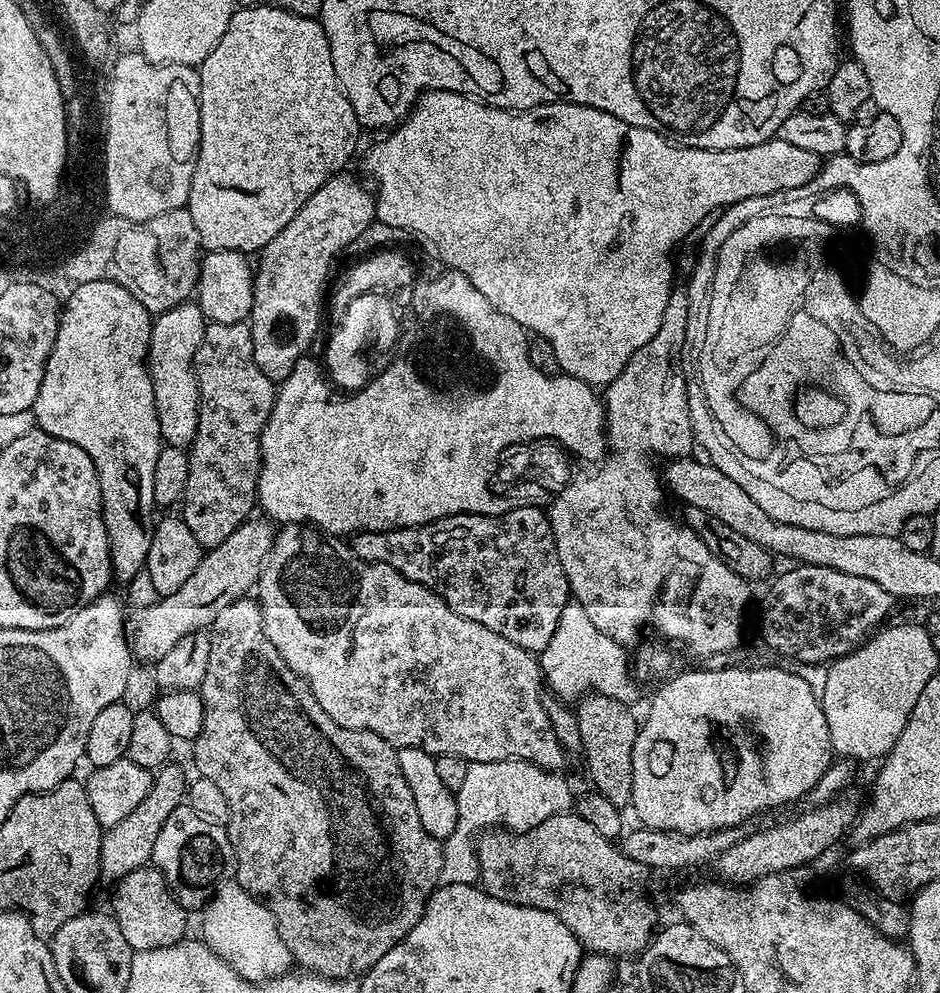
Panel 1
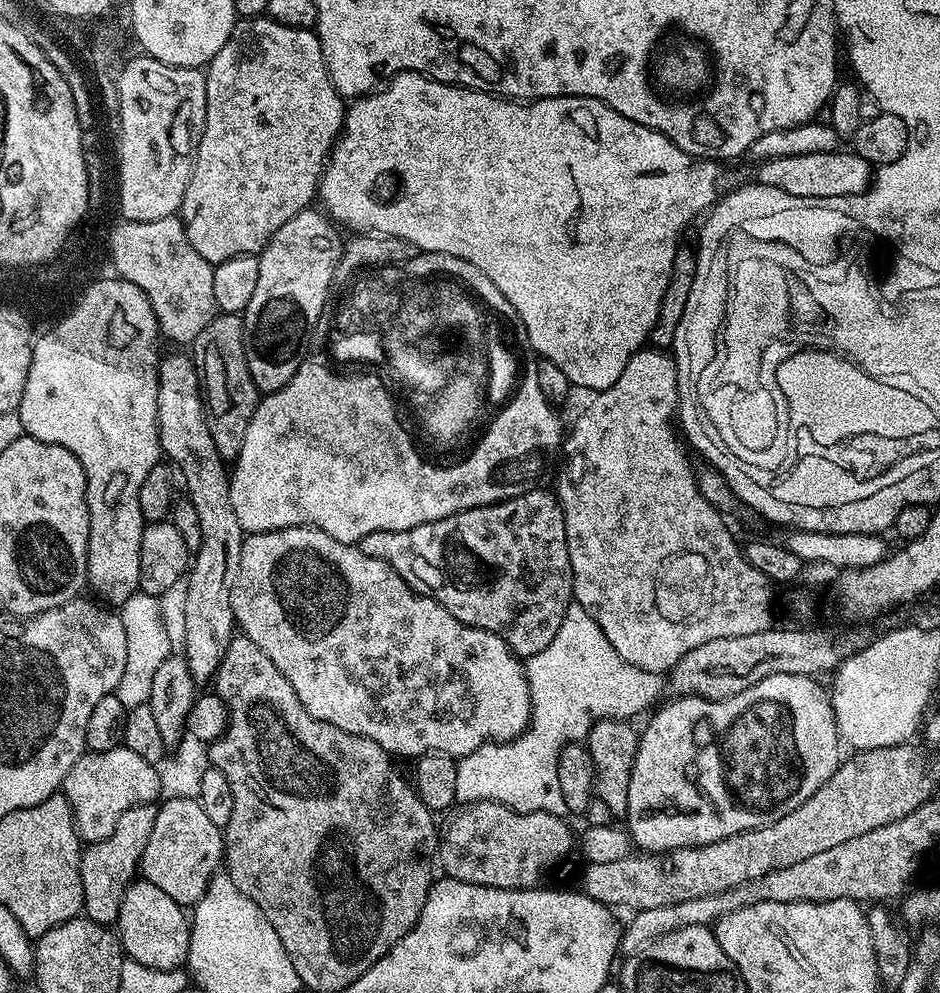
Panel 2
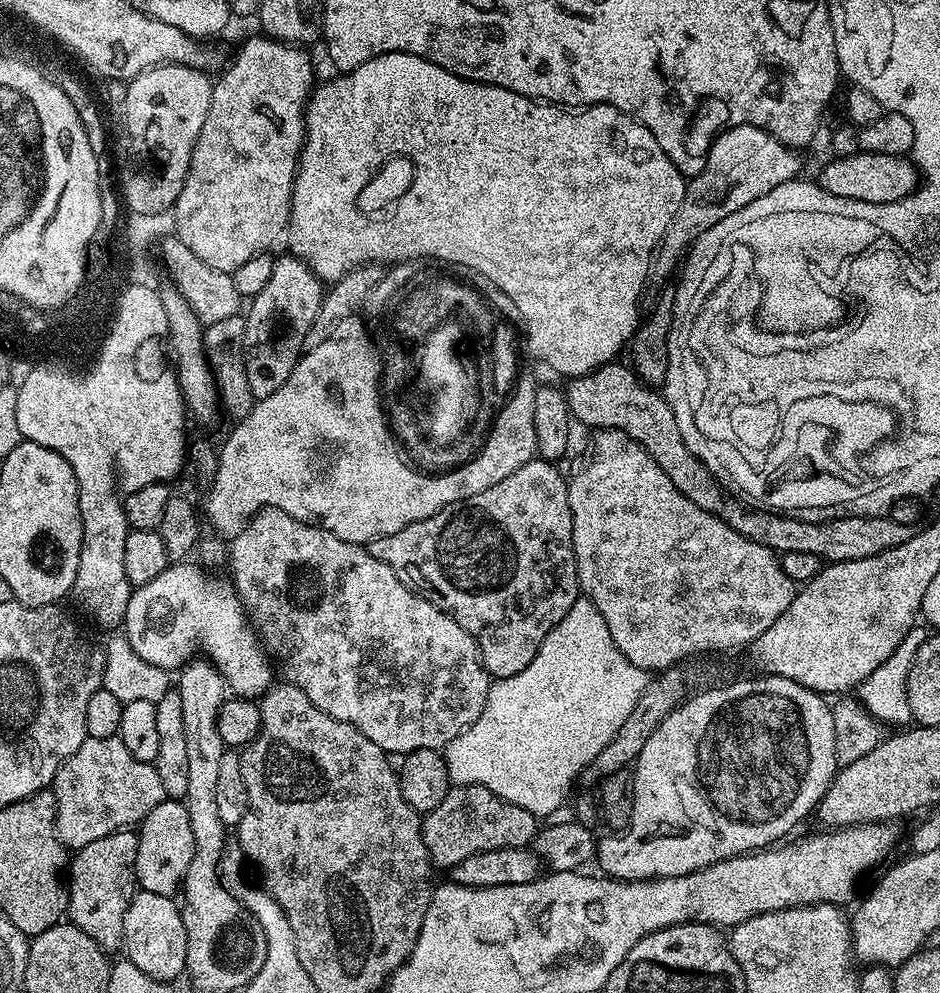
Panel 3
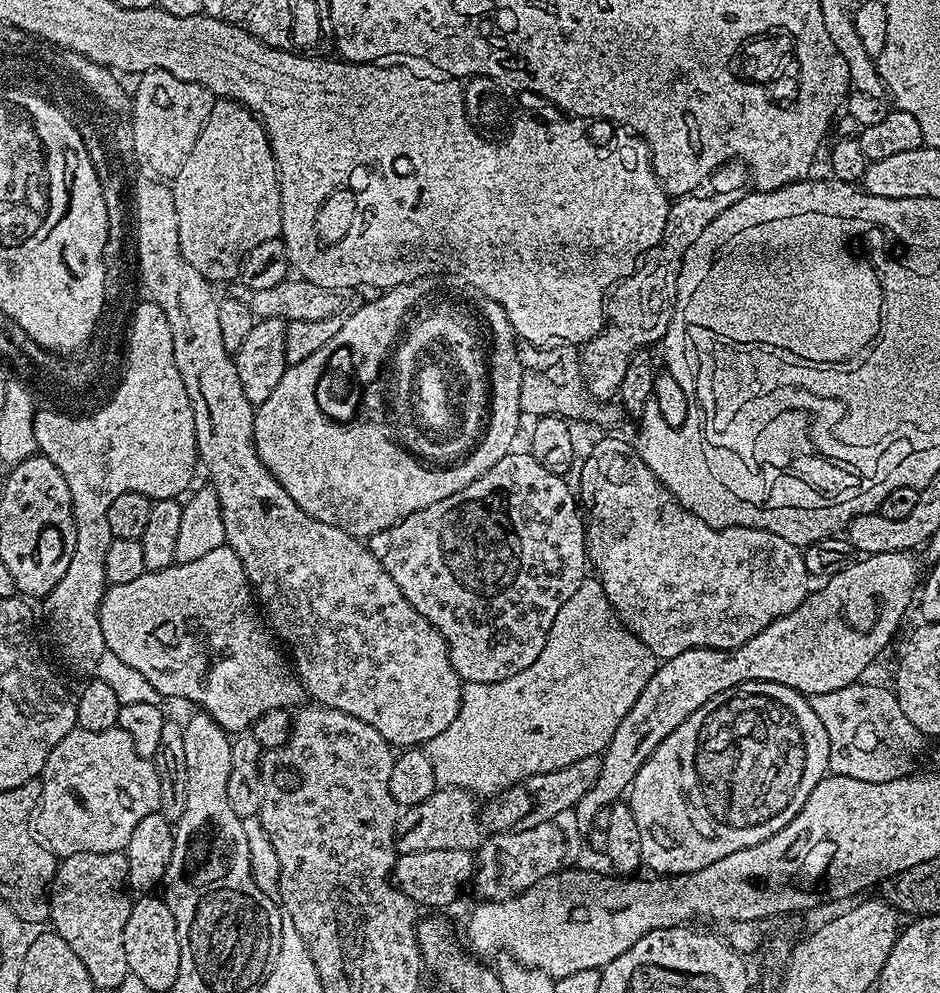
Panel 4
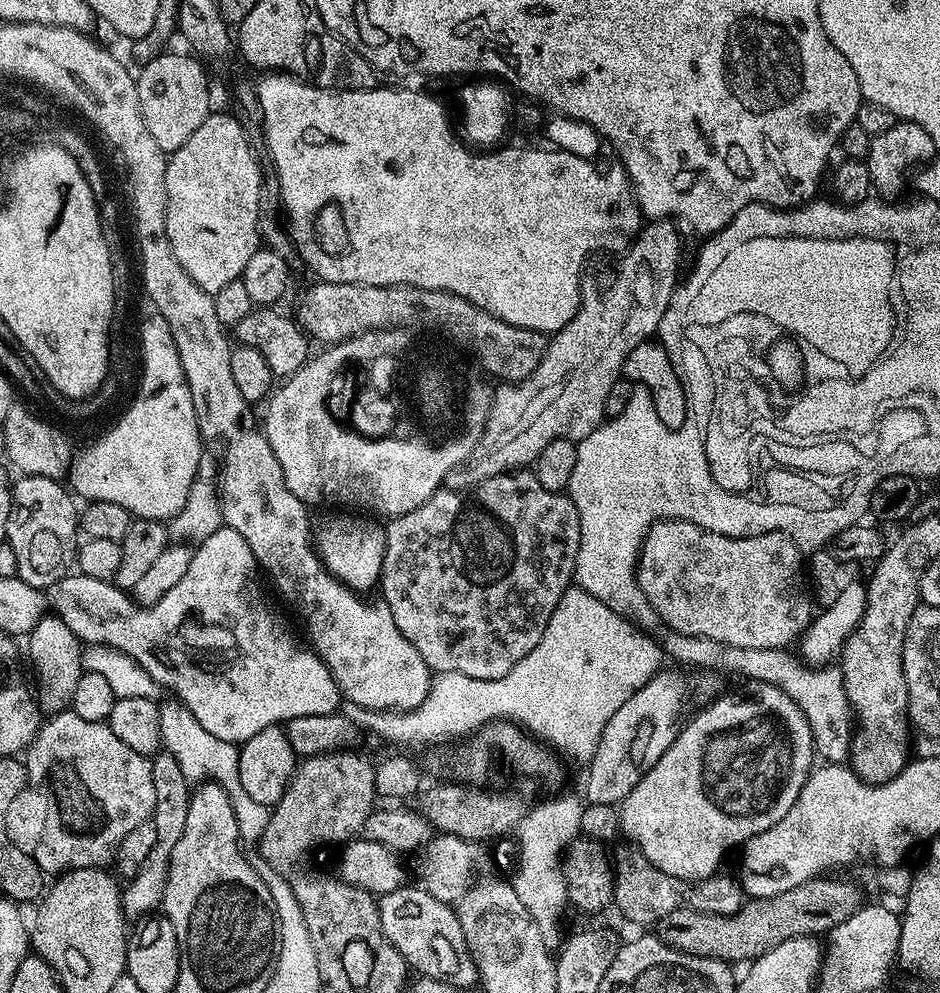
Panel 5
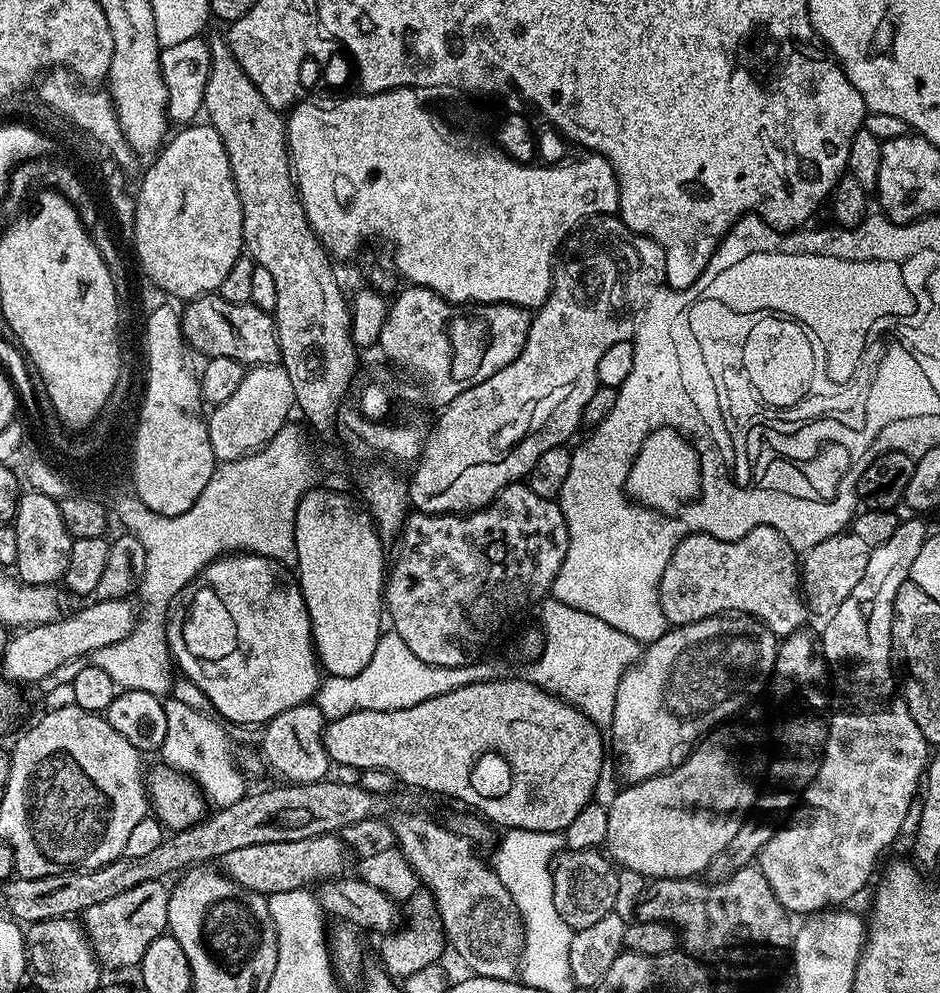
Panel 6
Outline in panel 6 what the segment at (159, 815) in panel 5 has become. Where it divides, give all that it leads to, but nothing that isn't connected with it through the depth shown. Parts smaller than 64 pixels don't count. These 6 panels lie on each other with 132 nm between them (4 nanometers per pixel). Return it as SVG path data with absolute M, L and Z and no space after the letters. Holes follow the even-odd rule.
M164 880L142 882L123 894L114 894L107 902L98 902L82 913L82 927L92 943L92 952L105 969L124 968L127 964L139 965L146 946L154 938L165 935L168 927L169 885Z

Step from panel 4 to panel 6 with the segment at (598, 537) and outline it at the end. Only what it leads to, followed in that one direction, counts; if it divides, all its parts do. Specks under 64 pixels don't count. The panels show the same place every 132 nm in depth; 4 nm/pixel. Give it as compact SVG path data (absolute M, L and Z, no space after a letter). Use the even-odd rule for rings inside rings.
M760 524L737 540L719 540L705 532L684 537L670 554L660 579L660 605L672 626L702 622L711 616L747 614L778 638L801 631L804 619L810 616L801 591L797 549L768 524Z

